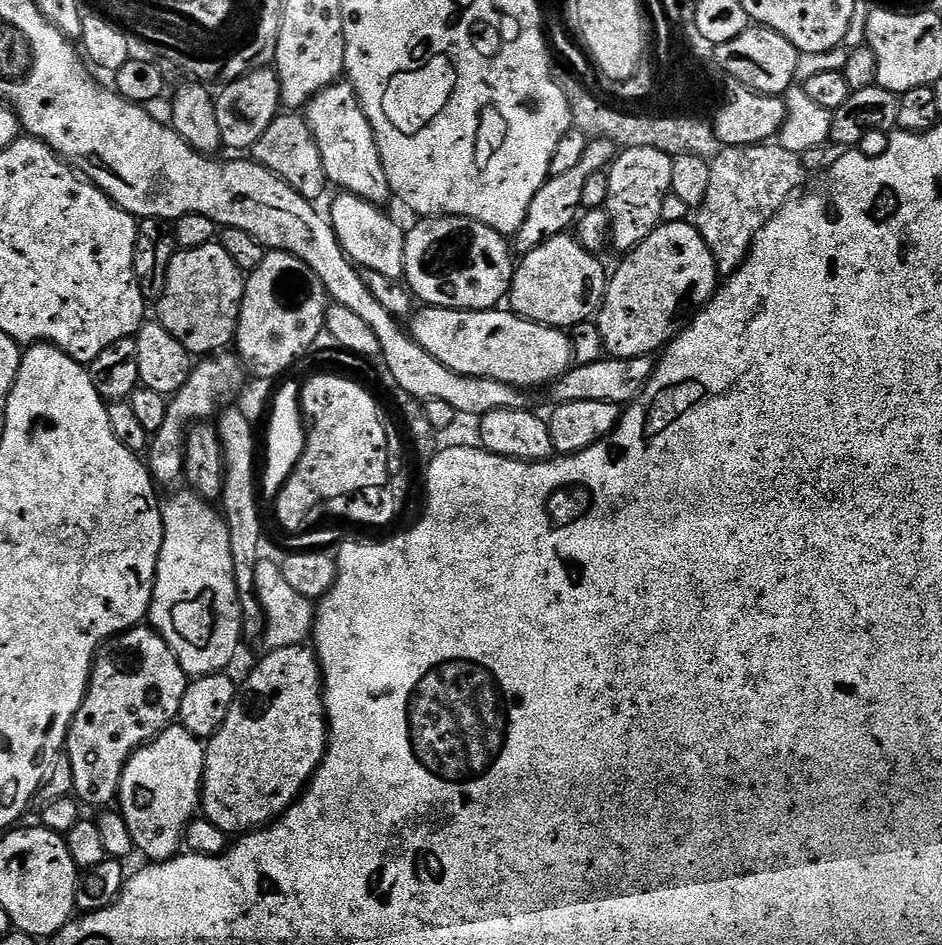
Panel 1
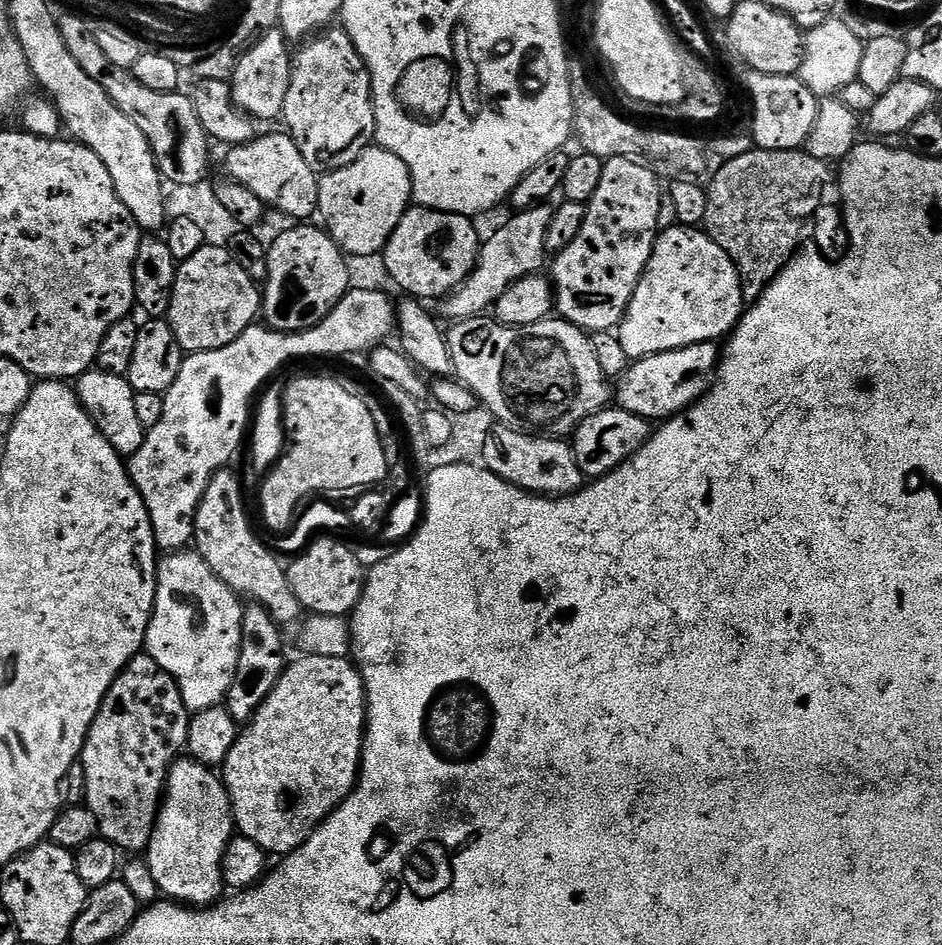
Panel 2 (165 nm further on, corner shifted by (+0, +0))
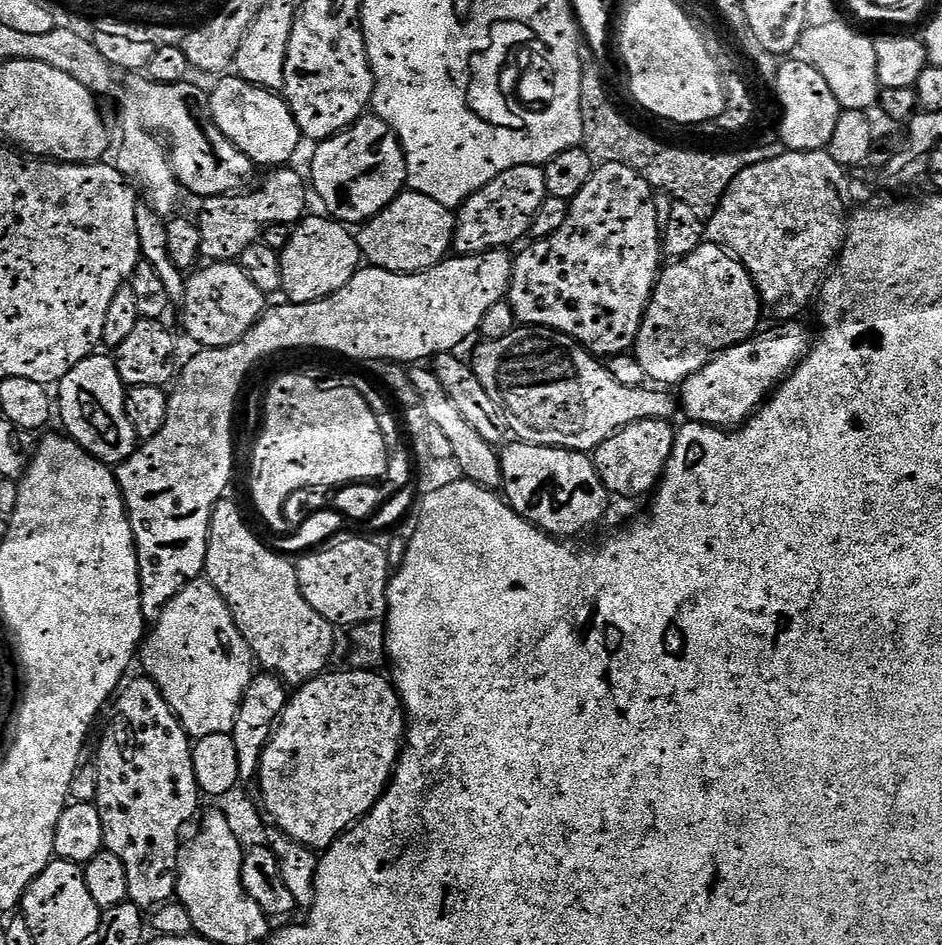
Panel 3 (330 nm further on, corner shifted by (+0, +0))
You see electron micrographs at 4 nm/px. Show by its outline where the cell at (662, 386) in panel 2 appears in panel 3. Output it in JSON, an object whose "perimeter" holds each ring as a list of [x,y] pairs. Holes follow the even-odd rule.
{"perimeter":[[[780,322],[769,332],[757,331],[755,336],[749,340],[743,340],[740,344],[728,348],[725,352],[713,357],[713,360],[706,365],[698,374],[694,374],[683,384],[679,385],[678,404],[688,415],[687,419],[693,424],[709,424],[711,428],[723,428],[735,430],[747,425],[748,421],[756,415],[764,406],[764,401],[791,376],[800,363],[808,356],[814,343],[813,333],[808,333],[800,322]]]}

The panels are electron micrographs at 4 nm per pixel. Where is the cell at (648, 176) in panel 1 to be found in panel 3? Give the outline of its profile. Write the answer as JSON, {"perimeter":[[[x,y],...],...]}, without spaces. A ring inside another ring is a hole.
{"perimeter":[[[601,163],[589,178],[586,186],[570,201],[566,226],[562,226],[562,230],[558,230],[558,234],[554,234],[548,240],[529,243],[529,248],[515,259],[512,270],[512,286],[508,290],[506,300],[512,305],[512,312],[515,313],[517,321],[524,326],[552,328],[556,332],[572,336],[597,358],[625,355],[635,345],[638,330],[644,321],[644,312],[652,300],[652,291],[655,290],[656,281],[662,271],[662,263],[660,264],[660,260],[662,261],[662,225],[656,213],[656,195],[652,185],[648,183],[648,179],[630,166]]]}

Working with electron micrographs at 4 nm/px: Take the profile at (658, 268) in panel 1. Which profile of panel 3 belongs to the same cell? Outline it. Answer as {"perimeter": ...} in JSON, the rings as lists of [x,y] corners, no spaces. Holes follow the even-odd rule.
{"perimeter":[[[705,242],[685,260],[673,260],[661,271],[638,330],[634,355],[653,385],[679,386],[720,352],[755,336],[761,327],[760,312],[762,316],[760,293],[751,274],[731,252]]]}

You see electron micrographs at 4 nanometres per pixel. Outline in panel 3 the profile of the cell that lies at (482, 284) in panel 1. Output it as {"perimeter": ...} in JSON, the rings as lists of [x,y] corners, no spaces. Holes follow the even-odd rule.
{"perimeter":[[[405,190],[359,229],[361,257],[371,267],[382,270],[405,274],[424,272],[442,263],[453,251],[457,223],[457,213],[442,206],[442,202],[434,202],[434,198],[426,198],[426,194]]]}

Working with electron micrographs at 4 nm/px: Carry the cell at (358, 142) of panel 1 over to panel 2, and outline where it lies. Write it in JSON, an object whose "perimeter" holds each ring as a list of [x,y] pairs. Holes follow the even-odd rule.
{"perimeter":[[[329,27],[313,35],[304,46],[300,53],[292,56],[292,77],[290,90],[286,90],[282,124],[288,135],[294,138],[298,150],[302,150],[302,158],[310,162],[317,174],[323,174],[338,170],[342,166],[350,166],[354,158],[361,156],[367,148],[373,147],[376,139],[376,119],[372,105],[372,79],[350,34],[346,34],[343,27]]]}

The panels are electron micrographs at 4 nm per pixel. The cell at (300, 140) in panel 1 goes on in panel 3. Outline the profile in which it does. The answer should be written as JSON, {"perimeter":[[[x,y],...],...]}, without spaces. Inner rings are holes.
{"perimeter":[[[280,166],[262,183],[247,194],[215,196],[210,200],[212,216],[220,224],[225,224],[224,232],[200,233],[200,255],[208,262],[236,262],[240,259],[240,249],[257,243],[265,229],[275,224],[295,225],[308,212],[307,194],[309,185],[305,177],[299,176],[289,166]]]}

